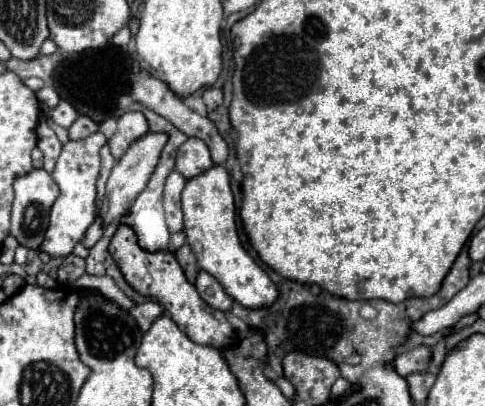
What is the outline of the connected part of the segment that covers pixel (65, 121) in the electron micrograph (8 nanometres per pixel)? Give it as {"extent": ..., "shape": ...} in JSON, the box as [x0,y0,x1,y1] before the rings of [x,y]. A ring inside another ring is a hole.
{"extent":[50,101,78,129],"shape":[[[60,101],[60,105],[56,109],[52,109],[50,115],[52,115],[54,123],[60,125],[60,127],[64,127],[64,129],[68,129],[76,121],[76,117],[78,117],[76,109],[68,101]]]}

